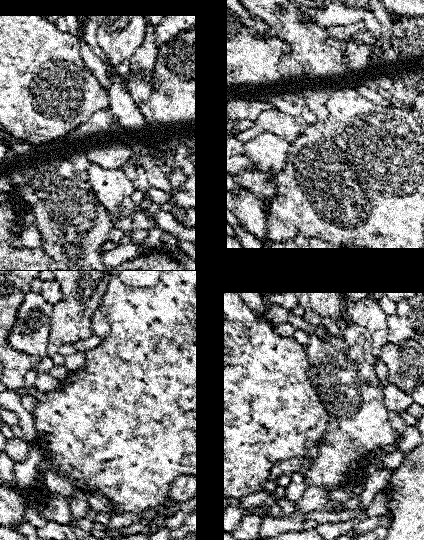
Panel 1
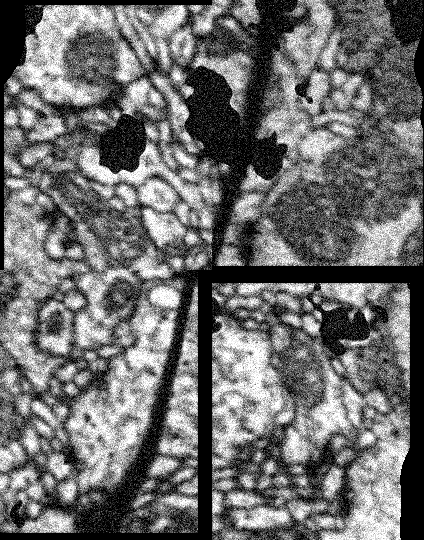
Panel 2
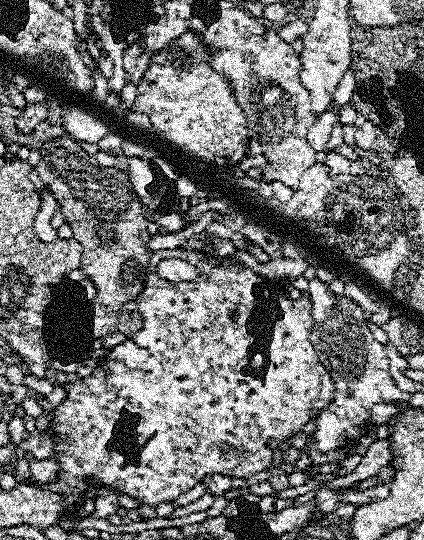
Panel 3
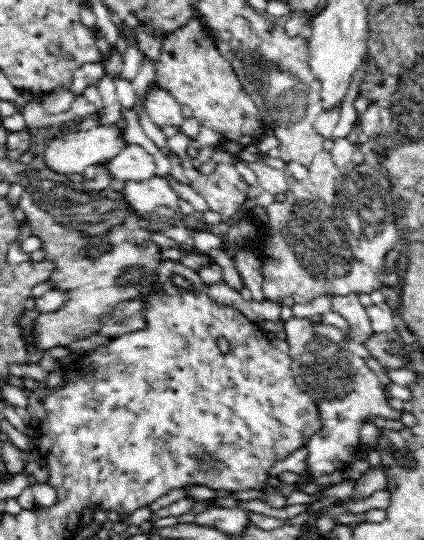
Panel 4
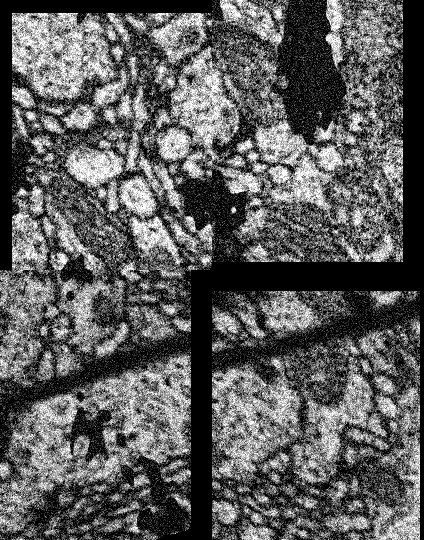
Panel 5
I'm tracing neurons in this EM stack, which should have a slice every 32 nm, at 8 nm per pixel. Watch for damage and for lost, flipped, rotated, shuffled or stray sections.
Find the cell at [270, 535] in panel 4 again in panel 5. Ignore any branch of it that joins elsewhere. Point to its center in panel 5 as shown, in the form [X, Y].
[248, 534]

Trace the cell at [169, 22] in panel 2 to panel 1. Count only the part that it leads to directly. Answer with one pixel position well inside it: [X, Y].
[122, 31]

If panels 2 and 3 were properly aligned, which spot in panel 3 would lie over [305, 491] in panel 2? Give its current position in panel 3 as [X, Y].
[340, 475]

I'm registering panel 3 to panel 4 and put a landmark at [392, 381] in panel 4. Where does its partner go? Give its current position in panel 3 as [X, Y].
[404, 364]

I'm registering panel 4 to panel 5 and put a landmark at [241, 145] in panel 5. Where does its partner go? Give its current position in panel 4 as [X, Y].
[263, 143]

